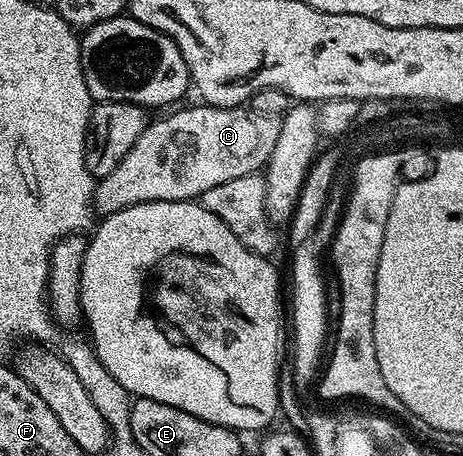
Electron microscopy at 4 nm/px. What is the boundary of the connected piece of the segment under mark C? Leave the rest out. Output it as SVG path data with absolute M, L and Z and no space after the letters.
M184 105L179 108L184 110L176 109L174 112L164 113L167 115L156 122L155 119L148 121L145 132L137 136L137 144L133 144L125 160L121 160L121 164L117 164L117 168L109 172L109 176L98 179L93 203L96 215L106 216L113 212L121 212L133 204L146 202L195 200L209 192L209 188L217 188L217 184L229 184L229 180L259 174L266 167L269 156L273 156L273 148L277 145L280 124L278 117L262 115L243 106L198 105Z

